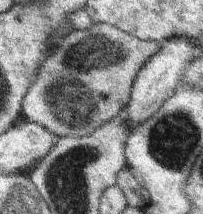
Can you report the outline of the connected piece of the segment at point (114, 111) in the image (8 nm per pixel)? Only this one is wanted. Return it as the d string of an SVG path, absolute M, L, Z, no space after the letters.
M93 24L85 30L72 30L50 51L37 71L35 82L23 97L23 119L36 122L51 131L56 138L76 137L92 133L104 122L122 114L129 102L130 90L141 67L160 49L158 42L145 42L117 27Z

